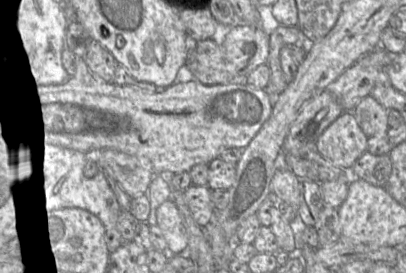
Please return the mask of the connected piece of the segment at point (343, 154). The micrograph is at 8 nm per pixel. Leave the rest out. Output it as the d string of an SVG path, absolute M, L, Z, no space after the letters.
M343 112L317 141L317 152L324 160L341 168L351 168L367 152L368 136L352 112Z

